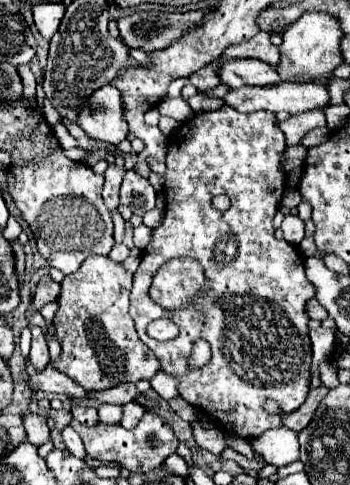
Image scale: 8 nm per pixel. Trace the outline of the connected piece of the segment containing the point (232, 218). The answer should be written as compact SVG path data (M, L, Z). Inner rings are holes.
M222 106L214 112L198 112L188 118L172 136L166 154L166 212L162 224L152 232L152 240L142 254L142 262L134 274L134 288L130 294L130 316L136 322L140 340L156 354L162 372L172 374L178 380L180 396L196 406L196 410L222 424L222 430L238 434L246 440L260 436L270 428L280 426L280 416L264 410L266 400L274 400L282 414L298 410L310 390L310 362L312 346L308 338L308 314L306 302L314 298L314 286L304 274L304 260L300 252L288 242L274 238L274 214L286 190L286 174L282 170L282 152L286 148L284 134L272 112L240 114L230 106ZM218 194L230 196L232 206L226 212L218 212L212 206L212 198ZM188 256L200 262L204 268L206 284L198 296L184 308L166 310L156 306L148 296L148 288L156 270L172 260ZM156 318L170 318L180 334L176 340L158 342L146 334L146 324ZM196 340L206 340L212 348L212 358L204 368L188 368L192 348Z

